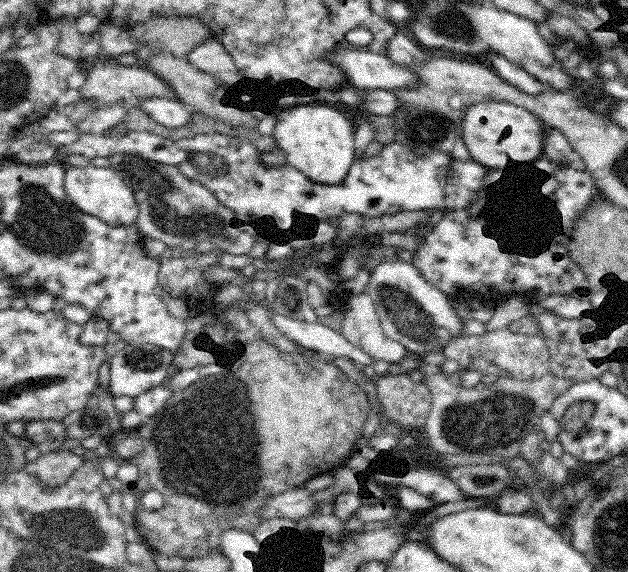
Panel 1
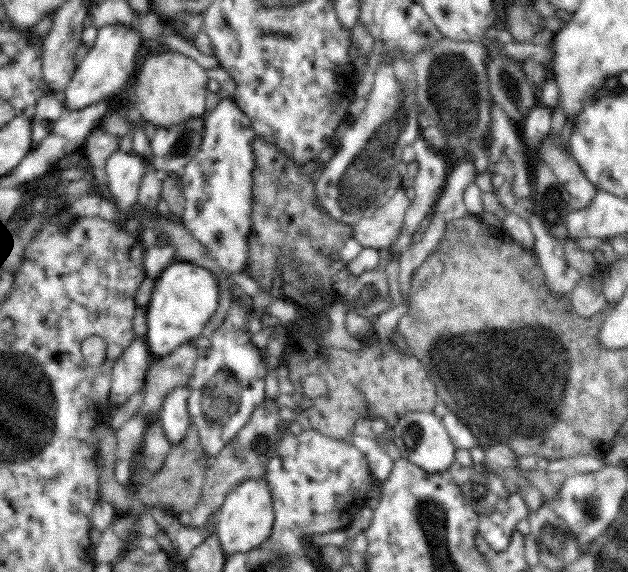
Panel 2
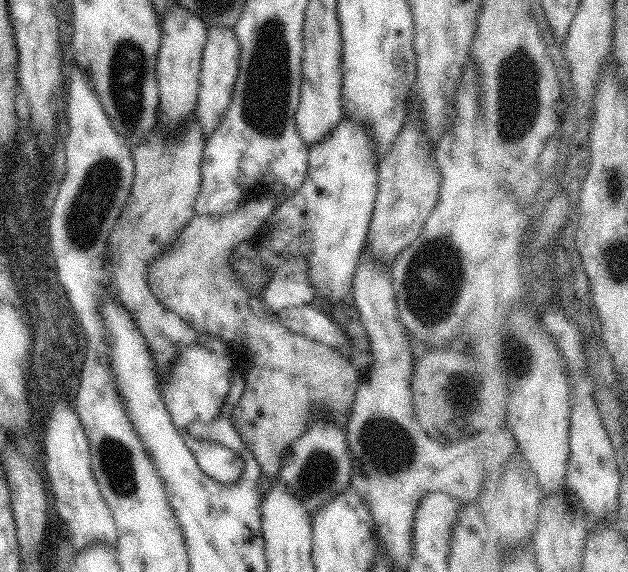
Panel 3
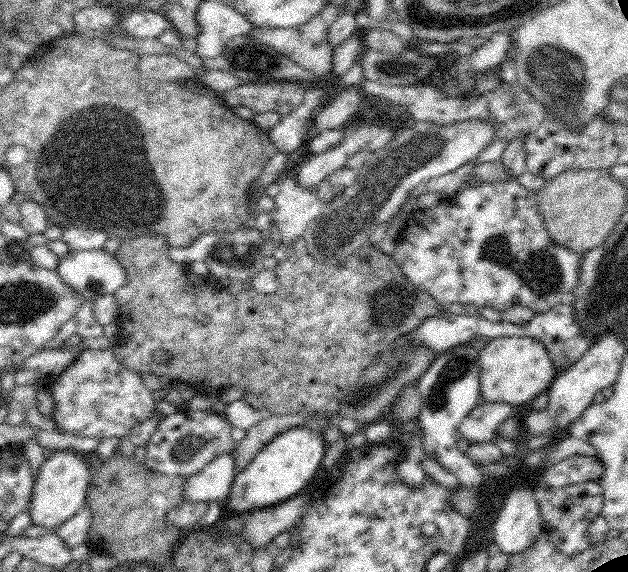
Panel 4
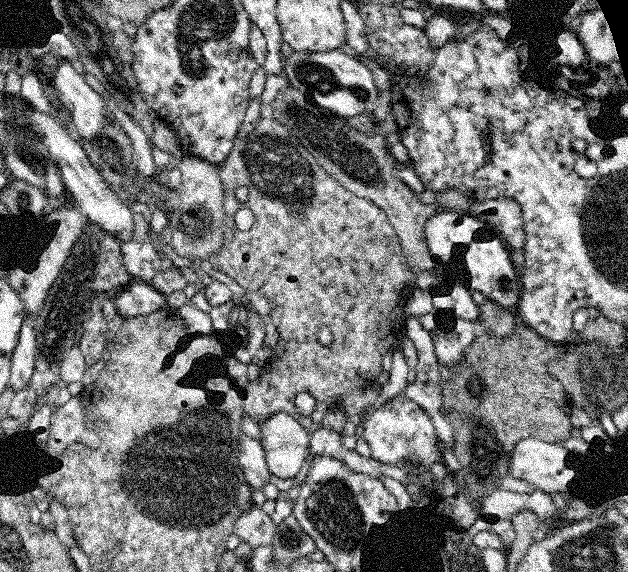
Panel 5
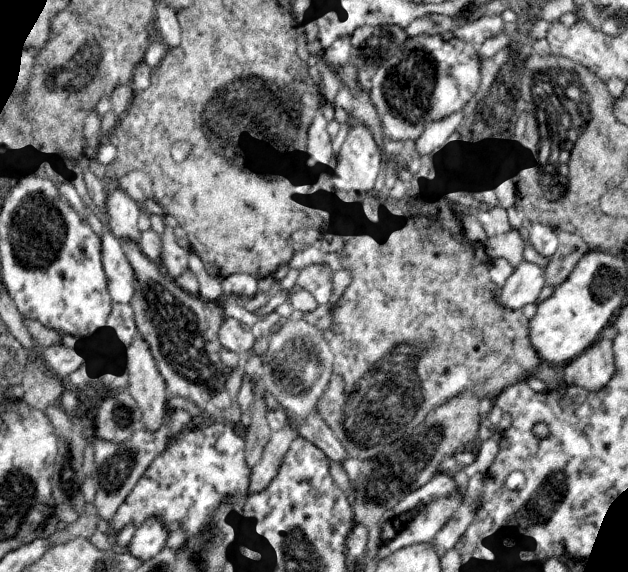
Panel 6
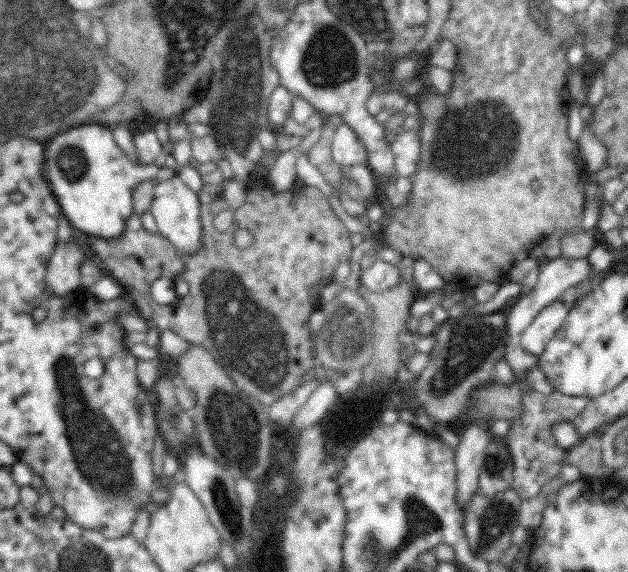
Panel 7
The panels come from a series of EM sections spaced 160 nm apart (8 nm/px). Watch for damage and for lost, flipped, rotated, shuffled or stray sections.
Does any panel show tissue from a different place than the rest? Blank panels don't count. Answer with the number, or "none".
3

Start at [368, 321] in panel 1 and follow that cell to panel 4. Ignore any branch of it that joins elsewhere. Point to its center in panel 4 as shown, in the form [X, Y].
[294, 208]

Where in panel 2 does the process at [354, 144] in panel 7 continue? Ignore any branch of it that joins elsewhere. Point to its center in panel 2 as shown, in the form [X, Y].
[421, 438]

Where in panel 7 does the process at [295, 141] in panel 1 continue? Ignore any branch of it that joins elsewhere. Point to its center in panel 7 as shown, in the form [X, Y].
[91, 181]

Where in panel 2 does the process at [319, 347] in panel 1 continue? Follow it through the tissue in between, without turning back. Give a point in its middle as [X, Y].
[430, 177]

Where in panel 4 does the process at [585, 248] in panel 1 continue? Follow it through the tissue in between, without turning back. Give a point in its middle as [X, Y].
[579, 208]

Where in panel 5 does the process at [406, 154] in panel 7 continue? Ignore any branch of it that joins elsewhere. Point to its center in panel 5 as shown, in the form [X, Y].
[251, 459]

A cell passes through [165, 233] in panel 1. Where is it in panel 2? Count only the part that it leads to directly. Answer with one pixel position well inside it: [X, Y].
[244, 456]

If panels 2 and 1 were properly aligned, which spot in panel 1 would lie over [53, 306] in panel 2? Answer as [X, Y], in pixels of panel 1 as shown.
[307, 6]

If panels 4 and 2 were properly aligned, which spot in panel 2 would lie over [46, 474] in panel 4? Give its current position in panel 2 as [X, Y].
[254, 542]

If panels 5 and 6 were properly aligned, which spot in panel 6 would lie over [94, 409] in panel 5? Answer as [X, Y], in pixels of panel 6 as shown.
[178, 193]

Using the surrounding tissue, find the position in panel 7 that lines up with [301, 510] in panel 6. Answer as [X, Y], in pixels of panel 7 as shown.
[297, 484]

